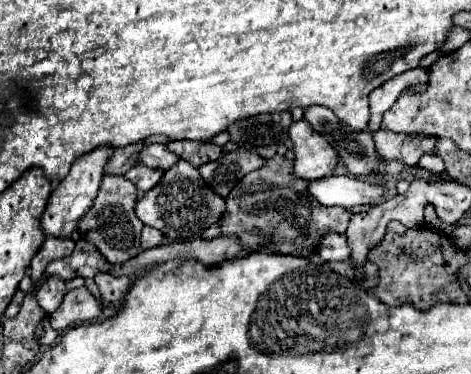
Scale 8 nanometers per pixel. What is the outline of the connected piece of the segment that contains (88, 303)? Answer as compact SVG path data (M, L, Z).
M82 286L66 292L60 308L50 314L50 324L54 330L66 330L78 322L88 322L100 316L98 300Z

